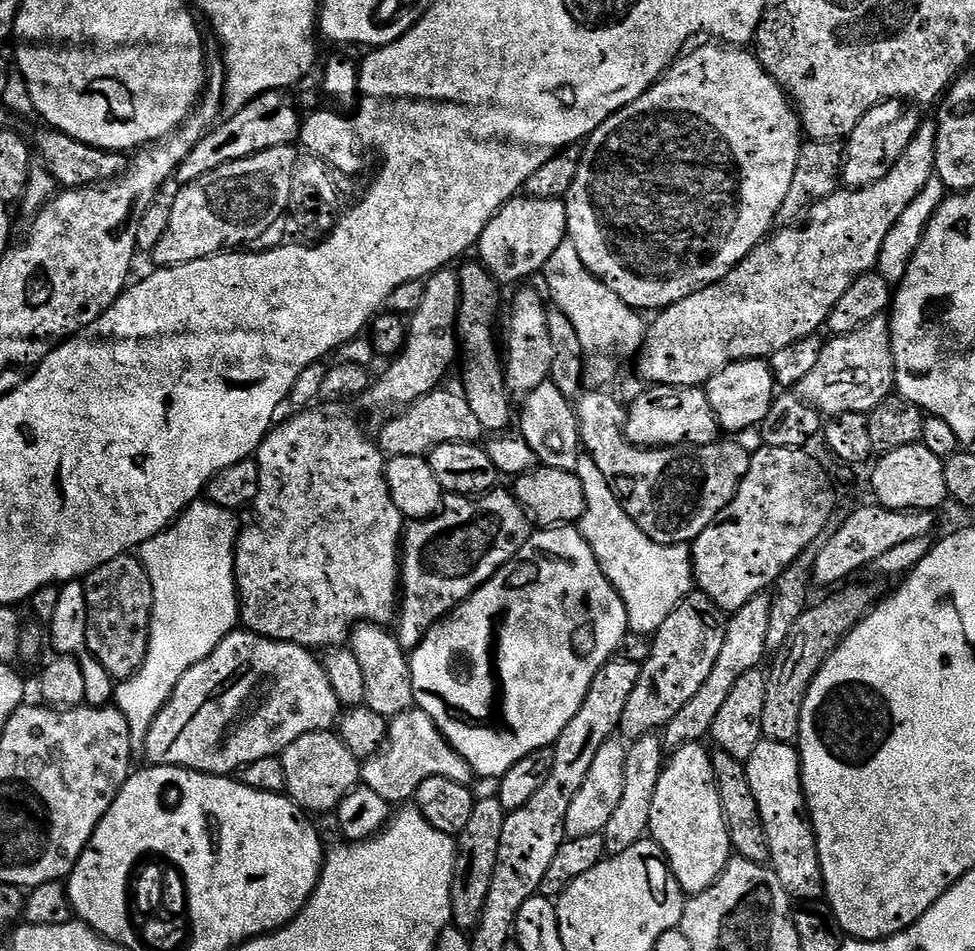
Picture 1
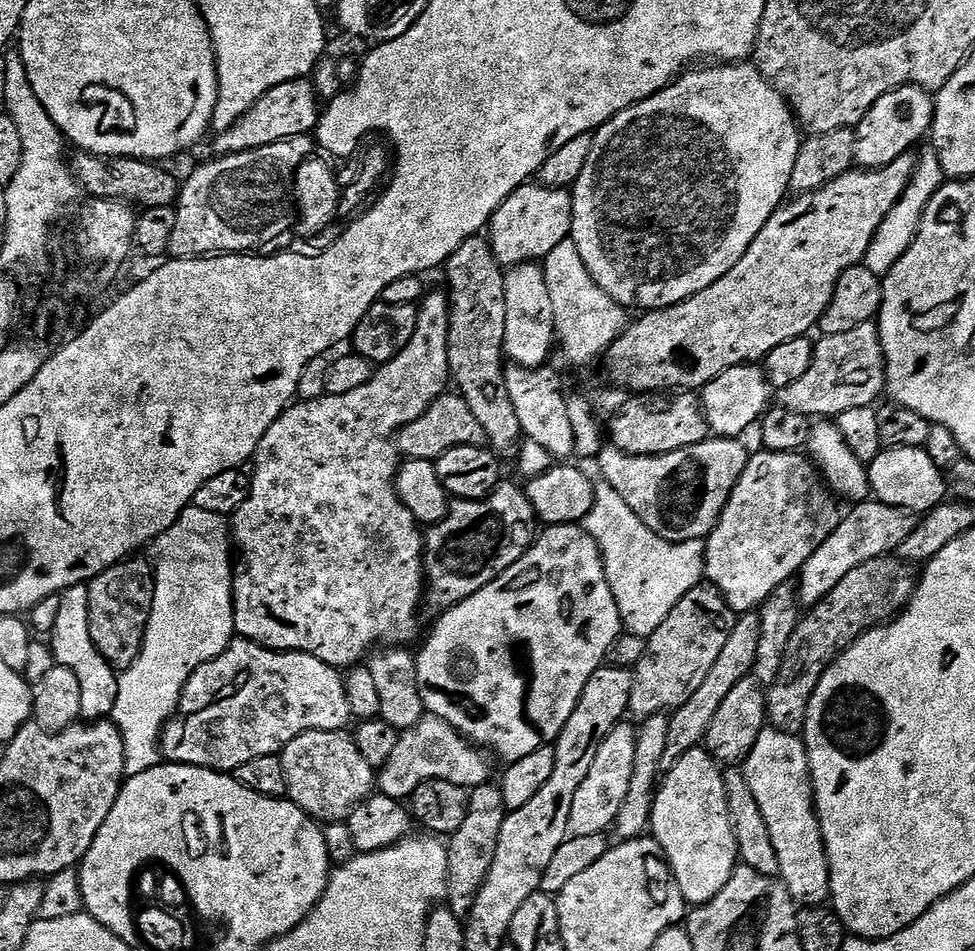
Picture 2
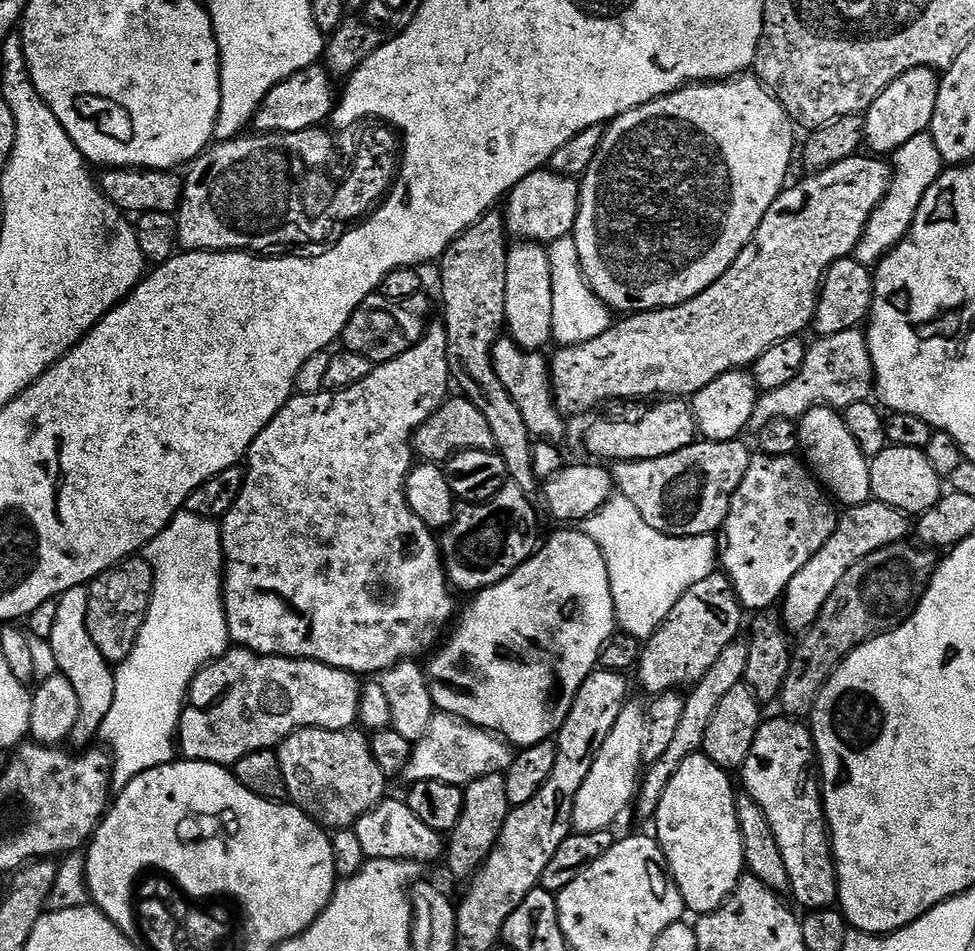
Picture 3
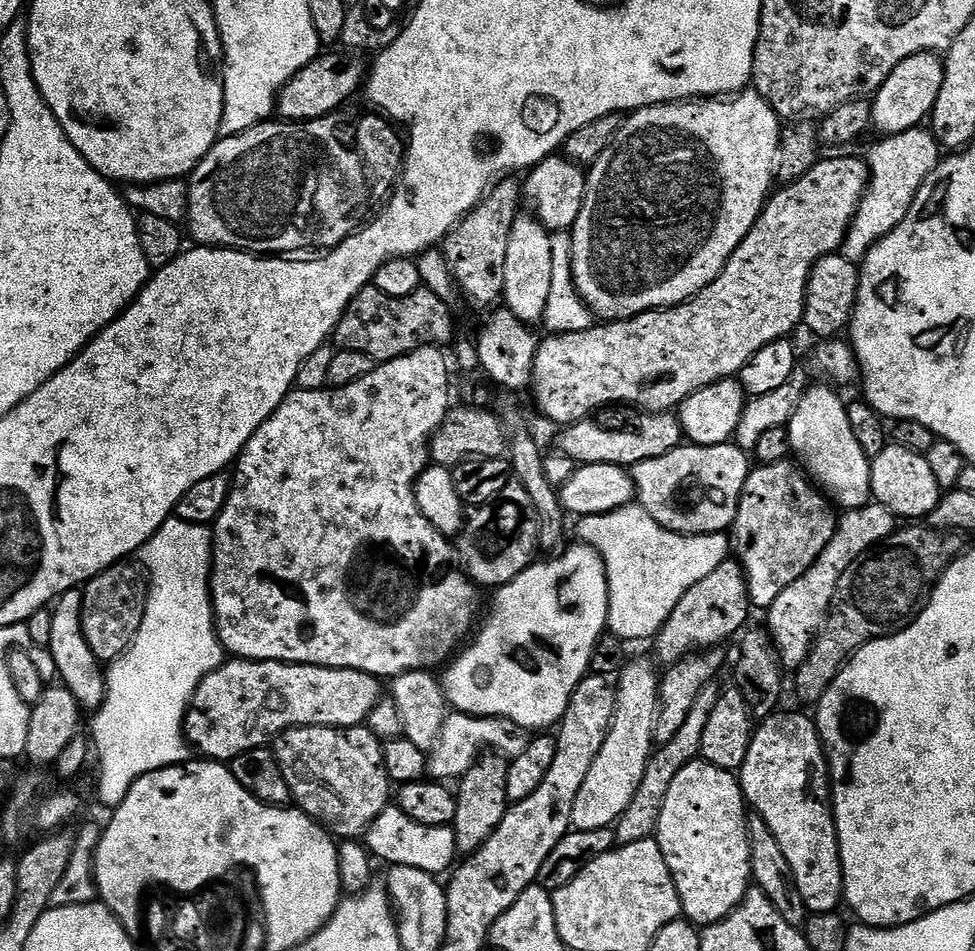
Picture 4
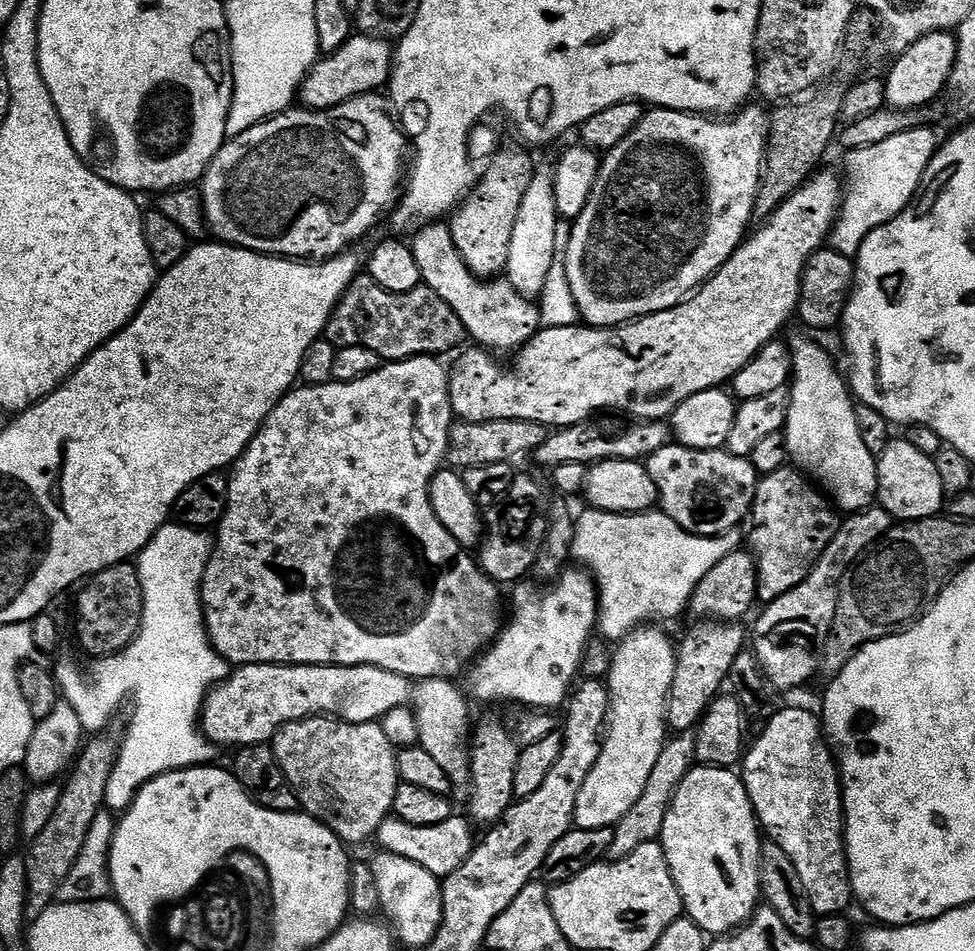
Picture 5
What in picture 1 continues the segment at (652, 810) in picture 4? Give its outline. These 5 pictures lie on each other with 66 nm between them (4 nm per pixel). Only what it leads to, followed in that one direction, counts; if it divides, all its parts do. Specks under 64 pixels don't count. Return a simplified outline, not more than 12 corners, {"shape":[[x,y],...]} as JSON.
{"shape":[[771,595],[728,616],[710,678],[662,730],[675,750],[709,739],[742,674],[769,655]]}

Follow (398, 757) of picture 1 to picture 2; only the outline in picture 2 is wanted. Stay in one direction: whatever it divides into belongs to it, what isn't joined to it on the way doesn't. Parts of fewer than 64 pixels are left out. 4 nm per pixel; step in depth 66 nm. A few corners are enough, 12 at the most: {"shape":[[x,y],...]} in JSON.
{"shape":[[425,715],[377,775],[402,802],[422,782],[469,790],[491,779],[474,744]]}

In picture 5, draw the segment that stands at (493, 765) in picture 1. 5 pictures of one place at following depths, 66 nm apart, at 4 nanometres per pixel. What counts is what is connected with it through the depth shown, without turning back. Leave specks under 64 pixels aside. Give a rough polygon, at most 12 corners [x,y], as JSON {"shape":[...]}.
{"shape":[[576,566],[516,613],[467,673],[480,700],[567,701],[598,624]]}

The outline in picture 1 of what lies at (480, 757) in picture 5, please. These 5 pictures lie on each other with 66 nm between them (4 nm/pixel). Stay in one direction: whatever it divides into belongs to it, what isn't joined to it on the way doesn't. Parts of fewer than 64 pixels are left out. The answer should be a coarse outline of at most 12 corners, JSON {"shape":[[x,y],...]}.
{"shape":[[477,799],[455,837],[452,919],[476,931],[494,882],[506,813]]}

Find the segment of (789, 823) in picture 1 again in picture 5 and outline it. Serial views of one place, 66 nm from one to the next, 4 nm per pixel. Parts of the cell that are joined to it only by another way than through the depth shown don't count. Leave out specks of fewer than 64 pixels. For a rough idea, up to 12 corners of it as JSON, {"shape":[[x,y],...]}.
{"shape":[[767,717],[742,779],[817,917],[853,903],[821,721]]}

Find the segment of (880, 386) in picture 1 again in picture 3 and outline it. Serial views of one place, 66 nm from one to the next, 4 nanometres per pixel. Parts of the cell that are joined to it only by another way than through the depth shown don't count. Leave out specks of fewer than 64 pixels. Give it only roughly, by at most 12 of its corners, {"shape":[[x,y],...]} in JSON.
{"shape":[[860,328],[807,345],[798,378],[763,393],[753,429],[873,395]]}

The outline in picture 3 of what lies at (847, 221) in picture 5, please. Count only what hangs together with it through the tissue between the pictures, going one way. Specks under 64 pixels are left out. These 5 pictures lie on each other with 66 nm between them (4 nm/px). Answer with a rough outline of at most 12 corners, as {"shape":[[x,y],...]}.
{"shape":[[928,132],[891,153],[892,185],[854,258],[872,268],[902,242],[945,162]]}

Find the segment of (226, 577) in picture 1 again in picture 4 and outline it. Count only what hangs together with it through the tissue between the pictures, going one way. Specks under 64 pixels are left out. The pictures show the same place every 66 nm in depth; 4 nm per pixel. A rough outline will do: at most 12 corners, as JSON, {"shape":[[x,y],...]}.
{"shape":[[211,529],[138,553],[146,614],[91,717],[98,798],[187,763],[184,720],[226,660]]}

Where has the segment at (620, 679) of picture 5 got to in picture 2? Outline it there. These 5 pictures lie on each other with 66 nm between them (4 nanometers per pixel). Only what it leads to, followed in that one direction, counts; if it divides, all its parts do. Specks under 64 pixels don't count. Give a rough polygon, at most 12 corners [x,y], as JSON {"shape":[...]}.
{"shape":[[637,729],[606,734],[574,794],[571,835],[607,833],[630,790]]}

